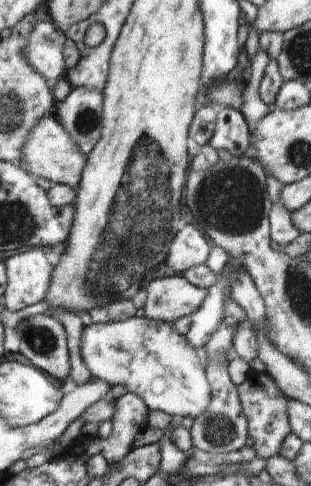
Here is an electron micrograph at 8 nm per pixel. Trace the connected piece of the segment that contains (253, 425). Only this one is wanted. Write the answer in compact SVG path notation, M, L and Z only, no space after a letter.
M250 371L248 377L237 386L240 403L248 422L248 435L254 441L252 449L256 457L268 459L280 453L284 437L291 432L288 421L288 398L280 392L276 382L265 372Z

